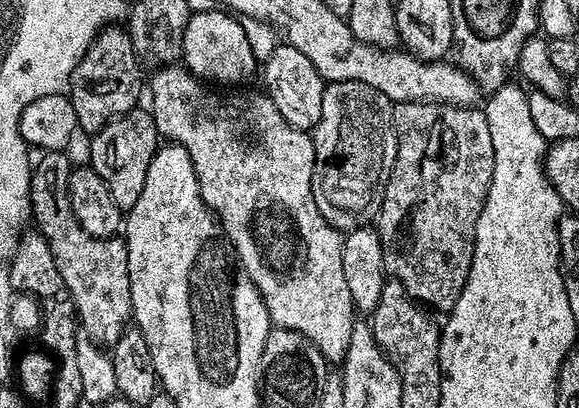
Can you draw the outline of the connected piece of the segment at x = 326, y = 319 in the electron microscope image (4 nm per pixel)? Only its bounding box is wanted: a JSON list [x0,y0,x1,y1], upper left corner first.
[150,64,354,363]

